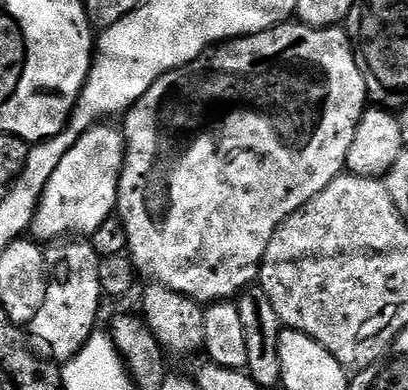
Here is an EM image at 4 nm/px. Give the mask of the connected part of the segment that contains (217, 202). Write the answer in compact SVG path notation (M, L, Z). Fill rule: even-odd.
M286 21L254 35L230 39L222 42L216 49L210 50L204 57L196 59L194 63L188 63L159 77L159 81L155 81L155 85L151 85L151 89L143 93L140 101L129 108L127 154L125 170L121 173L121 181L117 188L117 211L127 229L128 254L132 256L138 272L145 274L146 271L147 274L153 275L149 277L156 282L184 295L190 295L205 305L232 300L240 296L250 285L258 282L261 262L267 253L267 245L271 245L271 237L275 237L275 229L279 229L279 225L283 225L283 221L287 221L291 213L303 209L307 201L323 193L323 189L327 189L327 185L331 185L331 181L335 181L337 176L346 170L345 162L351 149L351 141L355 141L355 129L359 125L361 114L370 102L368 101L370 84L367 82L366 72L359 62L354 40L353 43L349 40L345 29L341 25L309 27L300 21Z

